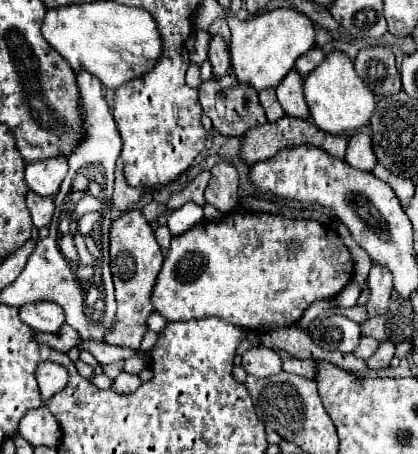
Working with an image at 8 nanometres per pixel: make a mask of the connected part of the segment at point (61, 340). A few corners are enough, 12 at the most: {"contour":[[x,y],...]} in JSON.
{"contour":[[69,324],[55,334],[35,334],[35,340],[53,350],[67,352],[79,334]]}

